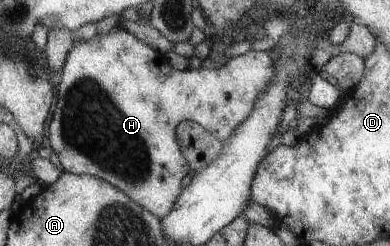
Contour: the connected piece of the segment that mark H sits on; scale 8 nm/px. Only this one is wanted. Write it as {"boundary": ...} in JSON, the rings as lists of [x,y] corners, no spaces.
{"boundary":[[[112,27],[105,35],[94,35],[88,42],[74,42],[74,45],[67,53],[63,66],[61,67],[61,78],[57,84],[57,100],[53,114],[51,114],[51,121],[47,124],[47,134],[50,142],[50,148],[55,154],[62,166],[63,171],[75,174],[88,174],[114,186],[117,190],[126,194],[132,201],[135,201],[141,208],[154,214],[158,219],[168,213],[172,208],[173,201],[181,192],[181,178],[187,174],[190,166],[187,164],[186,158],[178,147],[178,142],[175,138],[175,127],[181,121],[191,121],[199,123],[203,130],[211,133],[215,138],[221,142],[234,132],[237,126],[242,123],[254,107],[255,99],[258,98],[259,93],[263,93],[270,85],[271,79],[274,77],[274,70],[272,69],[272,54],[266,51],[250,50],[235,58],[229,59],[224,65],[219,68],[207,69],[205,67],[188,68],[183,71],[173,69],[167,63],[165,55],[160,51],[153,50],[148,45],[139,41],[134,35],[125,30],[125,28]]]}

